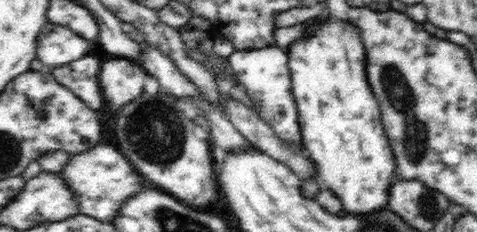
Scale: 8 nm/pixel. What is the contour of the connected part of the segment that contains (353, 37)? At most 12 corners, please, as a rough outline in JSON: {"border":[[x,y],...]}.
{"border":[[354,22],[290,47],[317,179],[388,207],[395,157]]}

